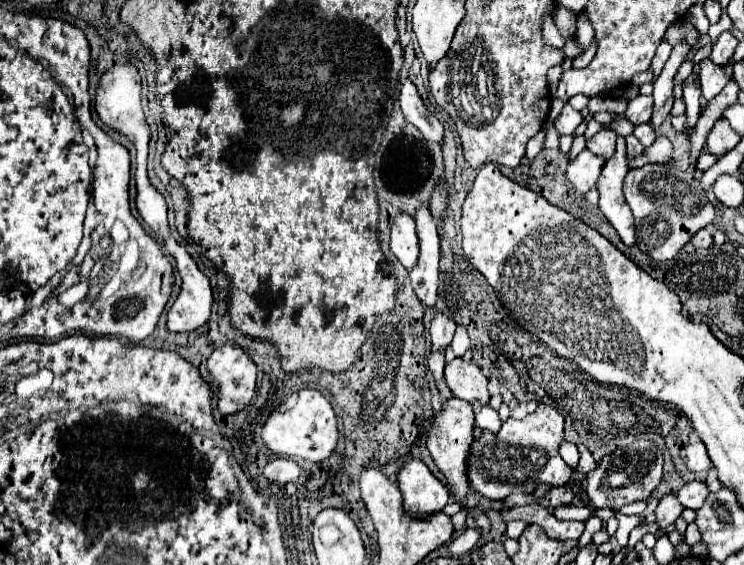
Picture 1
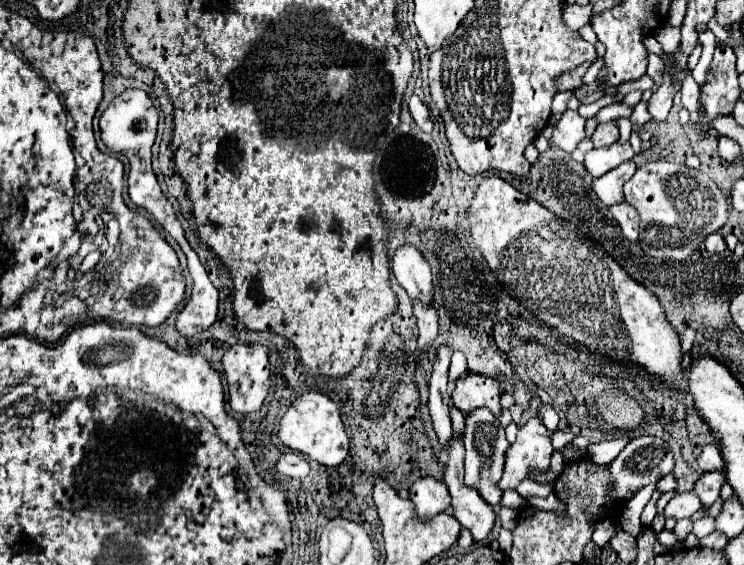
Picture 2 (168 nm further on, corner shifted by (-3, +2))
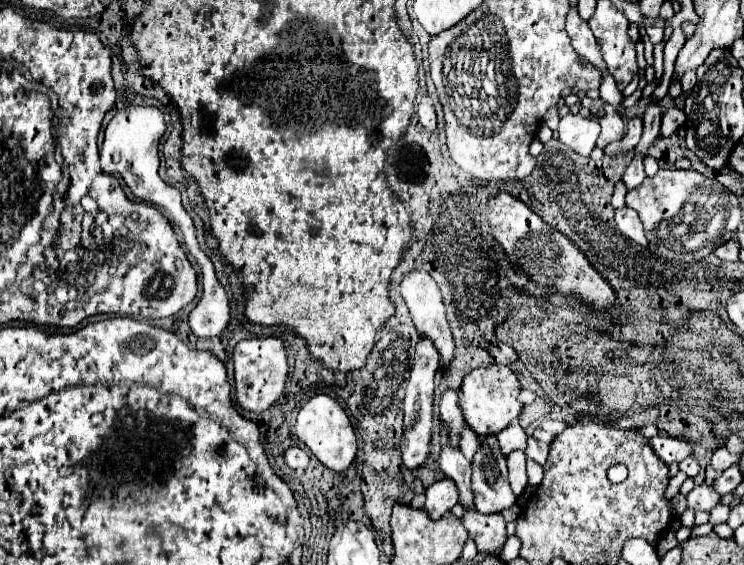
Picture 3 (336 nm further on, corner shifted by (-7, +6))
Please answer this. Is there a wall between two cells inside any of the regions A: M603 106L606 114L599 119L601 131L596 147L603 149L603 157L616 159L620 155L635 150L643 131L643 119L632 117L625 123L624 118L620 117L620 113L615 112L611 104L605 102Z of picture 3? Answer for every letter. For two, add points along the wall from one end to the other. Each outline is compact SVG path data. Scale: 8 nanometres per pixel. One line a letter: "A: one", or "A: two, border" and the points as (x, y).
A: two, border (626, 123), (624, 134), (619, 139), (608, 143), (602, 148)

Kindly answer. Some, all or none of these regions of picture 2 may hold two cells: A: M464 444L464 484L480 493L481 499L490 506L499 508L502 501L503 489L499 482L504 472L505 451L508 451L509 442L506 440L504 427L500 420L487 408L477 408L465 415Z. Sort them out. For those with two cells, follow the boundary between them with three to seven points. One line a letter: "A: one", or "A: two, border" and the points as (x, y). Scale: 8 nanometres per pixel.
A: one

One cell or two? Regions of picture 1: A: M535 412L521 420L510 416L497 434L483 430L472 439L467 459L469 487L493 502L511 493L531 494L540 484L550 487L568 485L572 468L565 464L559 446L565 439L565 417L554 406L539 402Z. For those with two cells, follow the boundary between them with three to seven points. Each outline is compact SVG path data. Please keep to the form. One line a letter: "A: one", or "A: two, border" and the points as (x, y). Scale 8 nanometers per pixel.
A: one

